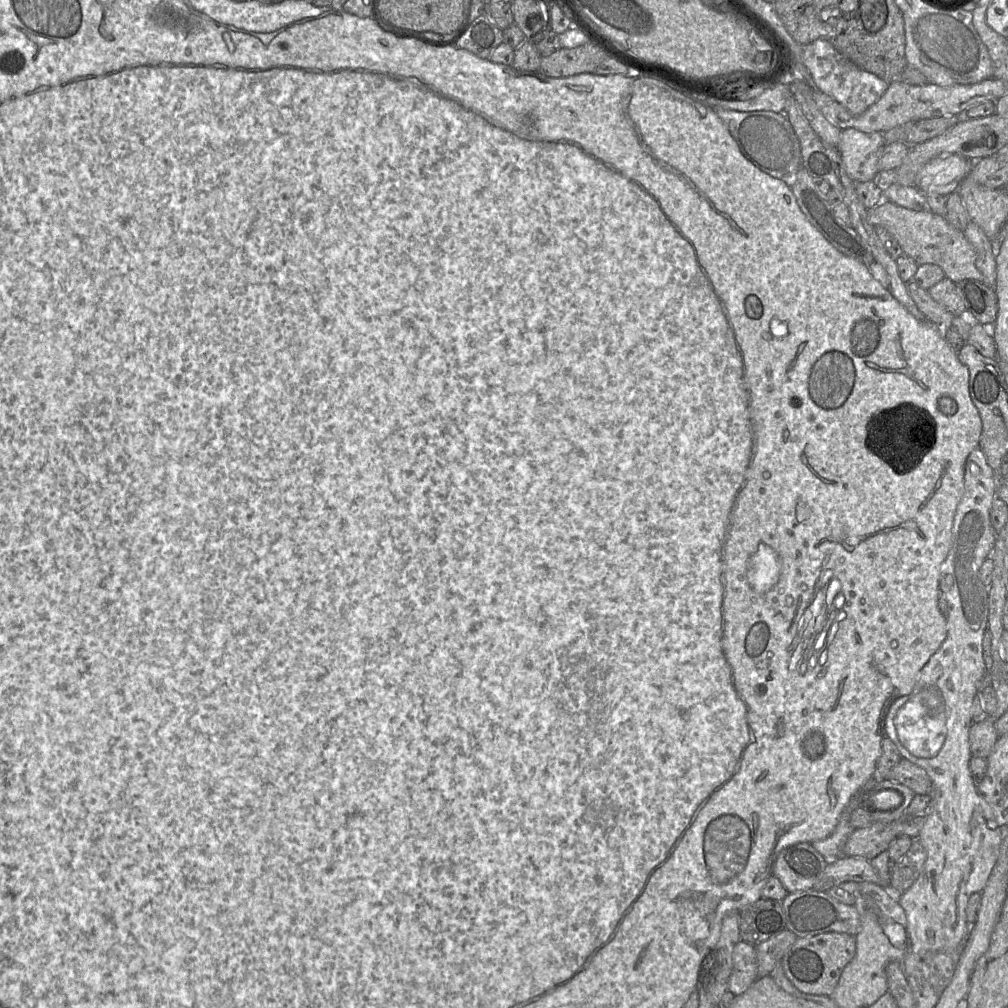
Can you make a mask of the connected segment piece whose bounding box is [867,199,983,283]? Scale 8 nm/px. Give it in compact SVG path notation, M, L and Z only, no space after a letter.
M883 199L874 208L868 209L867 220L874 226L884 227L899 243L903 254L910 257L918 266L934 264L942 268L945 278L954 283L962 280L977 280L983 277L976 268L975 252L963 232L952 227L943 216L931 211L914 211Z

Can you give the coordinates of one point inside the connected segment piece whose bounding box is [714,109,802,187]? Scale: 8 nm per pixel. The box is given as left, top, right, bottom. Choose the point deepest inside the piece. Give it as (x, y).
(767, 139)

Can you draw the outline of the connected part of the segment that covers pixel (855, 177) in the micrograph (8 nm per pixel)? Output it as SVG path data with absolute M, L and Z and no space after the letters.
M843 129L837 148L848 177L855 183L878 179L878 153L884 144L883 133Z

